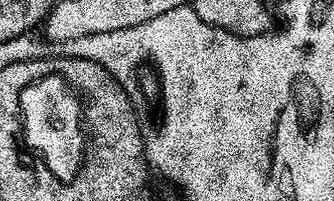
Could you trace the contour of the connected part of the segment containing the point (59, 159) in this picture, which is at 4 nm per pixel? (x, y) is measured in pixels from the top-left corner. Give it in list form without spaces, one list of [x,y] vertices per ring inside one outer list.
[[[44,75],[20,91],[17,99],[25,146],[36,152],[59,180],[68,182],[80,169],[86,150],[82,104],[60,75]]]

